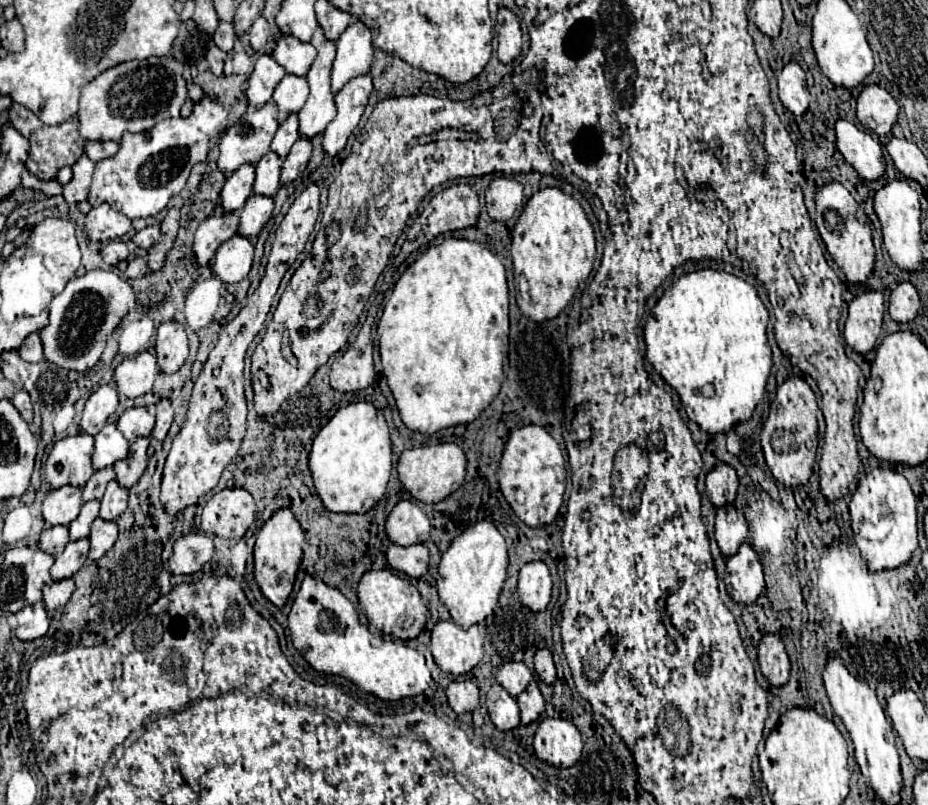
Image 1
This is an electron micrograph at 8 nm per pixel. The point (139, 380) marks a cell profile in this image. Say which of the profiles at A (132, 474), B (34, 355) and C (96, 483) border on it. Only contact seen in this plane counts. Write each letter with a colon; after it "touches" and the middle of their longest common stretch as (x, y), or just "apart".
A: apart
B: apart
C: apart

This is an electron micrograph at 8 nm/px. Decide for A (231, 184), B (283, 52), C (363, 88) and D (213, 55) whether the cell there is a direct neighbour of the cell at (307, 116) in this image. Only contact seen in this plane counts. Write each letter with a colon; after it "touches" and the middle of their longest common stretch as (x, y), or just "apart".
A: apart
B: touches (314, 59)
C: touches (334, 117)
D: apart

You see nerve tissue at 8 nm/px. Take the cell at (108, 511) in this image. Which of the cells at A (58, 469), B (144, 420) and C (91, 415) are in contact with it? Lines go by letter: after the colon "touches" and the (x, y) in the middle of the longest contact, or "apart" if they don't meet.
A: apart
B: apart
C: apart

